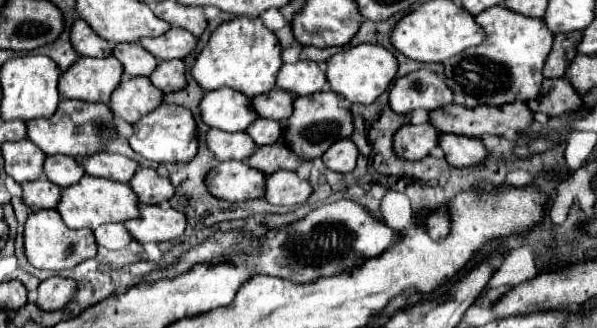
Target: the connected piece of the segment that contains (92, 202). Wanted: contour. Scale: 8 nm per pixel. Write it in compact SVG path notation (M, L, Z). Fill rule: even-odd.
M86 175L76 185L62 189L62 197L58 201L56 211L70 229L86 227L94 231L104 223L122 223L134 219L138 215L138 199L134 197L134 191L126 183L116 183L110 179Z

